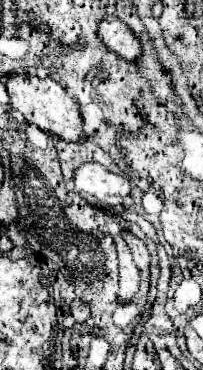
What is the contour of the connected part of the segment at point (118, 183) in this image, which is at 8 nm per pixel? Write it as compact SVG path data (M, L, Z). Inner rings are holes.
M82 164L76 168L72 186L76 192L86 192L98 198L98 202L116 206L122 204L122 200L130 194L130 182L118 174L112 176L110 170L106 170L100 164Z

